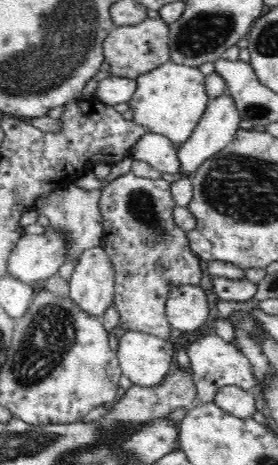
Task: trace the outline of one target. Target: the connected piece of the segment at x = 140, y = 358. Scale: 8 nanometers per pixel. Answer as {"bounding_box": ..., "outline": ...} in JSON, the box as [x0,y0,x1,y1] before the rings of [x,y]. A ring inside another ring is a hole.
{"bounding_box":[118,332,175,387],"outline":[[[148,332],[124,333],[118,345],[118,363],[132,383],[152,387],[160,384],[175,362],[175,346]]]}

